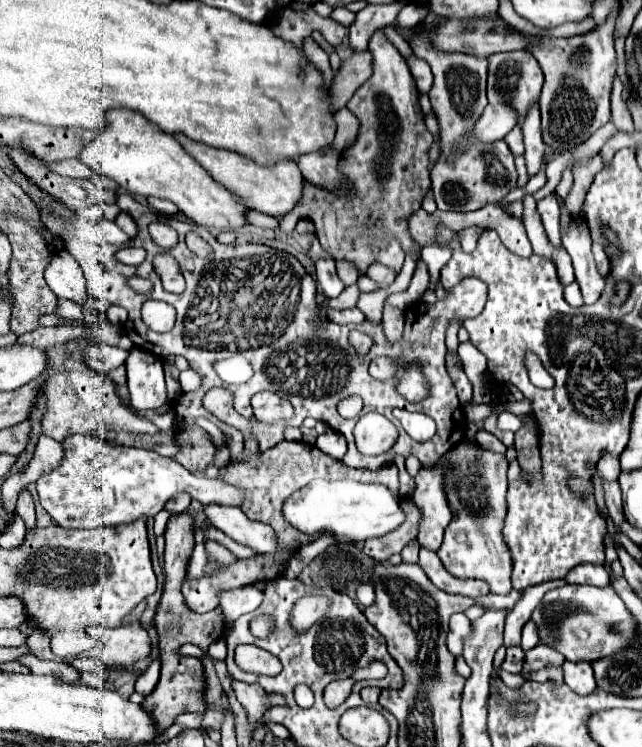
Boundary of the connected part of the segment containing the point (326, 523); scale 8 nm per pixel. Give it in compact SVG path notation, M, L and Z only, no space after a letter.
M314 481L286 499L282 507L284 519L306 535L332 535L340 541L366 541L368 537L382 537L394 531L402 521L400 501L378 483L358 481Z

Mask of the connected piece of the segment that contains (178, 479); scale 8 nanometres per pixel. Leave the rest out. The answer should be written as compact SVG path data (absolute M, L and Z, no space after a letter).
M70 435L62 443L66 455L52 473L42 475L36 481L38 495L42 507L52 515L52 519L60 527L68 529L98 529L98 527L116 527L116 525L126 525L134 523L140 517L154 517L158 511L162 511L164 503L178 493L188 493L192 499L200 501L202 505L218 503L218 505L228 505L228 507L240 507L244 501L244 491L236 485L224 483L222 479L206 479L206 477L196 477L182 465L178 465L170 457L162 457L154 451L146 449L128 449L128 447L116 447L112 441L104 441L98 437L88 437L88 435Z

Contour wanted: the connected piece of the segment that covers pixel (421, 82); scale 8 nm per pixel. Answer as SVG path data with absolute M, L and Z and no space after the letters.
M414 55L408 57L406 61L408 61L408 67L410 67L412 75L414 75L414 81L416 81L418 91L420 93L428 93L430 87L432 87L432 71L430 71L428 63L424 63L422 59L418 59Z

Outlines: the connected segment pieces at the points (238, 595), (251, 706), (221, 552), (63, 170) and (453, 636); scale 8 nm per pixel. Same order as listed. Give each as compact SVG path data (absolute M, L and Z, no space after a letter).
M254 587L246 589L234 589L234 591L222 591L220 595L220 609L224 617L224 637L228 637L234 629L234 623L240 615L254 611L262 603L262 591Z
M234 681L234 691L238 695L238 701L246 709L248 719L250 721L260 721L262 713L268 709L264 689L260 685L248 685L248 683Z
M207 540L205 542L205 547L211 560L217 561L225 566L237 561L234 554L232 554L226 547L215 541Z
M62 159L62 161L54 161L54 163L46 163L50 171L58 173L58 175L66 175L66 177L82 177L88 179L94 175L94 171L86 165L80 163L80 159Z
M454 613L450 617L450 631L448 631L448 637L446 637L446 645L448 645L448 651L452 655L460 655L462 653L462 641L468 637L470 633L470 621L464 613Z

